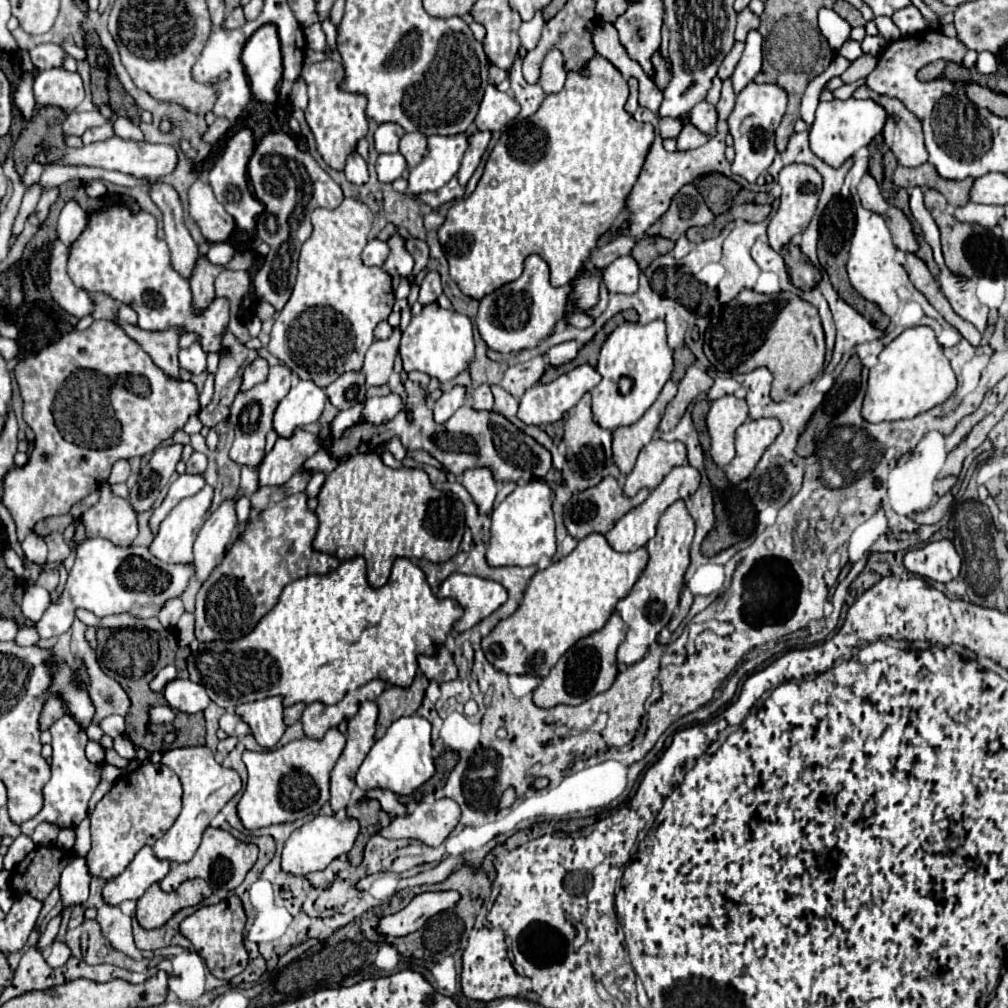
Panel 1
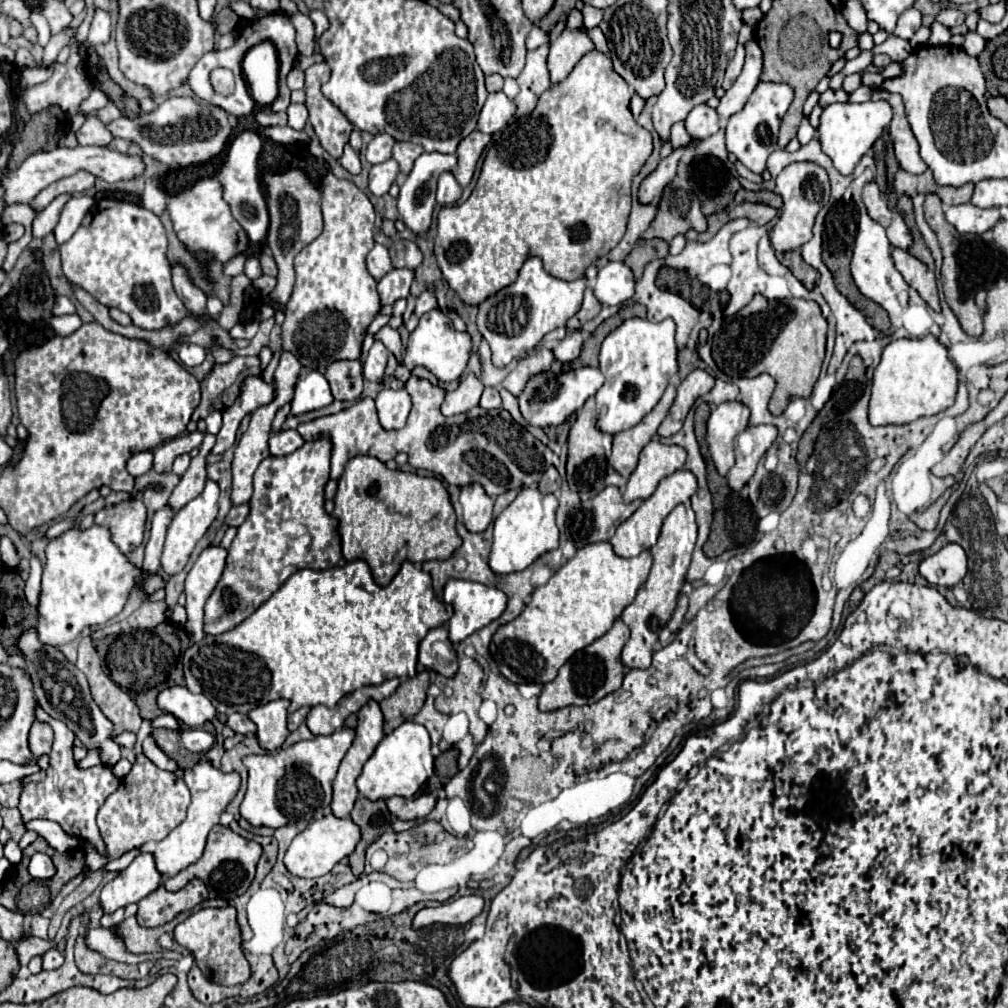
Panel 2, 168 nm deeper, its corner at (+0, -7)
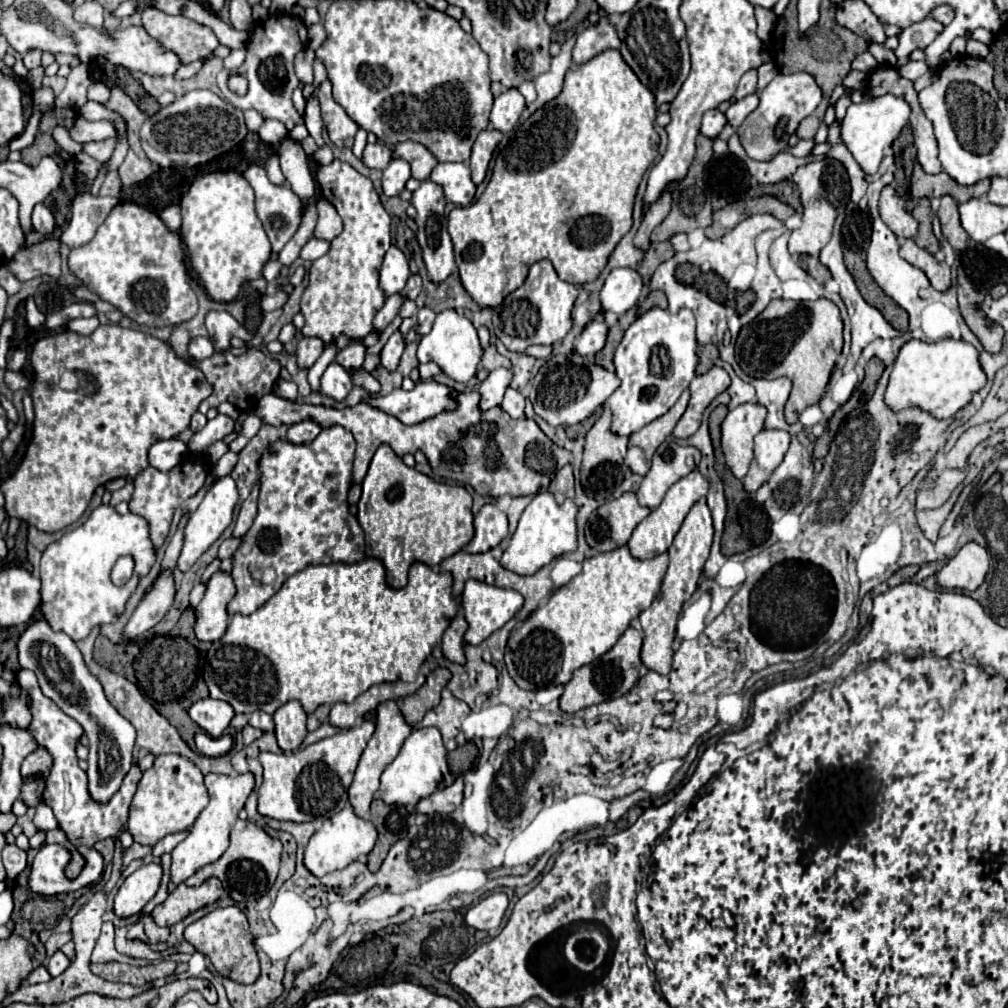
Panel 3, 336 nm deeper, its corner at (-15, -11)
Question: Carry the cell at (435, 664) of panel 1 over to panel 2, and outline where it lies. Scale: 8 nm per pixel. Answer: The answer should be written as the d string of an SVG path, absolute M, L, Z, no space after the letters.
M447 626L433 628L423 638L419 644L419 664L443 676L453 676L457 672L457 656L447 638Z

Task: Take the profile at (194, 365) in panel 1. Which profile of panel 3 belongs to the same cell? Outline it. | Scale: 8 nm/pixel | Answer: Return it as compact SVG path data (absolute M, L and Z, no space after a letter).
M194 338L188 346L188 352L194 360L204 360L204 358L210 358L216 350L208 338Z

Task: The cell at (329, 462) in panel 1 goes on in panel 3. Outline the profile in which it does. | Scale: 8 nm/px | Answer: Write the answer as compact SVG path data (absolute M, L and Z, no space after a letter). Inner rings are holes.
M342 426L324 428L318 438L310 444L290 444L288 440L274 442L264 454L260 462L260 498L258 498L258 516L252 528L246 532L242 544L234 552L232 576L236 582L236 596L228 602L228 614L252 614L276 590L280 590L280 582L288 578L288 574L296 574L312 564L356 564L362 562L364 556L364 532L356 520L348 512L348 490L352 484L352 460L354 460L354 436ZM262 568L274 568L276 580L272 584L262 584Z

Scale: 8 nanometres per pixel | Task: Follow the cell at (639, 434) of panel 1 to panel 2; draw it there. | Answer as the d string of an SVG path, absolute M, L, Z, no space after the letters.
M667 386L659 404L639 424L613 436L613 454L609 458L609 464L623 478L629 478L629 474L635 470L639 452L657 434L657 428L663 422L663 418L667 416L673 400L675 400L675 386Z

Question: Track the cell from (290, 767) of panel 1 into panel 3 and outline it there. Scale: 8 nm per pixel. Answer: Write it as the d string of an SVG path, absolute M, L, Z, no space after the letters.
M362 720L350 730L338 732L316 744L310 744L296 754L262 752L264 782L258 790L258 812L266 818L286 822L310 822L318 816L330 818L348 804L348 786L358 766L360 754L374 734L374 722Z

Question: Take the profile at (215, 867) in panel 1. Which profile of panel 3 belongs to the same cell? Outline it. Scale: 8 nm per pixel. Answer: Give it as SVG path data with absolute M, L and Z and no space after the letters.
M238 820L230 832L230 846L228 850L212 864L202 866L194 876L186 880L188 886L200 886L204 880L210 876L220 878L224 888L228 890L230 898L234 902L248 902L248 900L258 900L262 898L274 884L276 874L278 874L278 864L280 864L280 854L282 854L282 844L280 840L270 838L258 824Z

